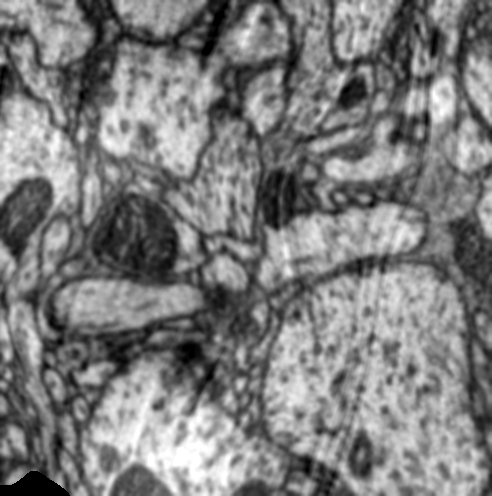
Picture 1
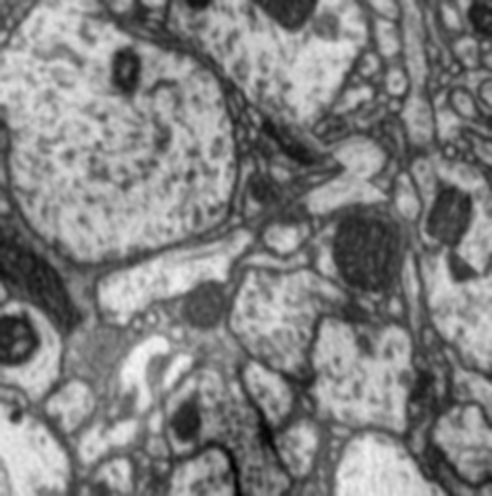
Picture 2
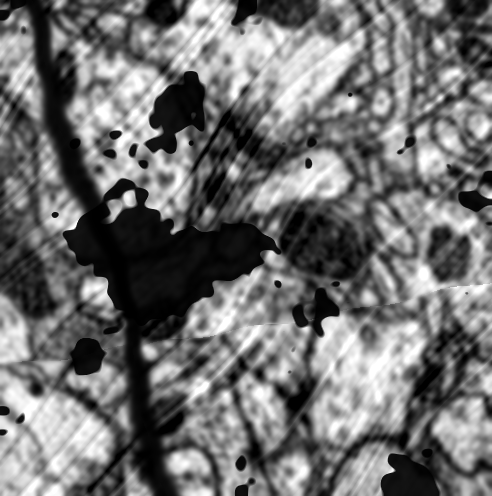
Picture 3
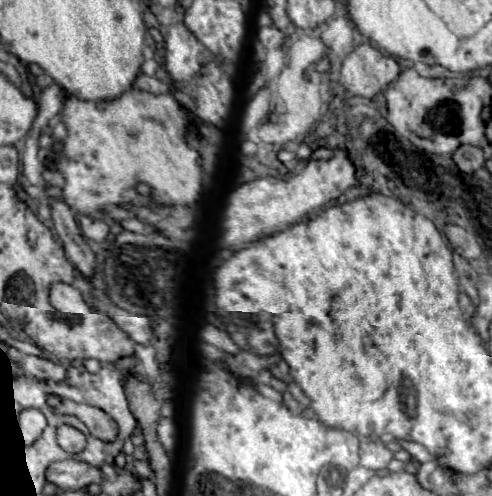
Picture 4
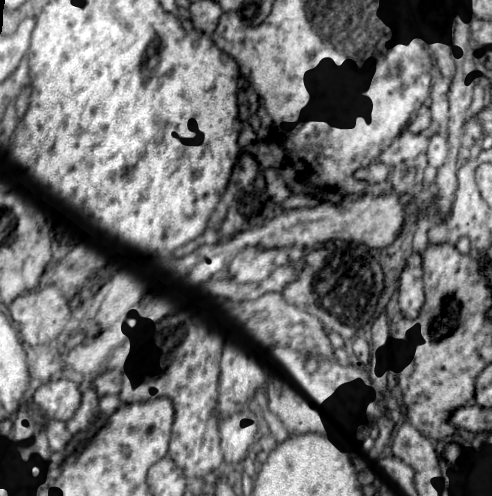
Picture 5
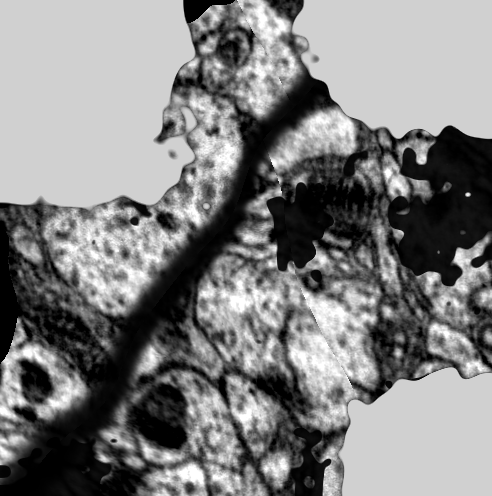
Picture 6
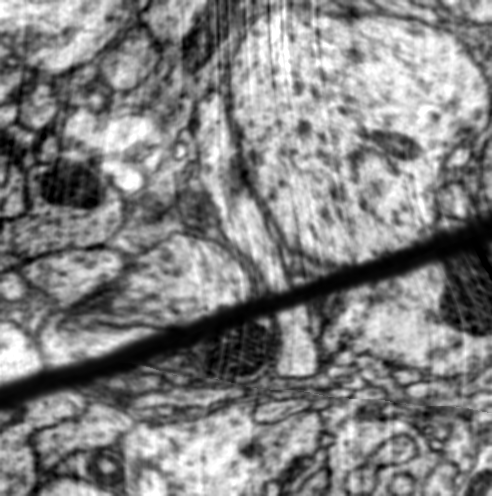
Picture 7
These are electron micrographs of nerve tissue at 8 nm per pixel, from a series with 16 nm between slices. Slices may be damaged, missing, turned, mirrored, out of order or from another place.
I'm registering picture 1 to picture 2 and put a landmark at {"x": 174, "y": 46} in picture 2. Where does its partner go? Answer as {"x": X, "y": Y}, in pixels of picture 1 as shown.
{"x": 314, "y": 466}

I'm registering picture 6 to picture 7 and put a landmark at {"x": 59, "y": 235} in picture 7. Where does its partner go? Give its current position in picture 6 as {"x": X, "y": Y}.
{"x": 219, "y": 427}

